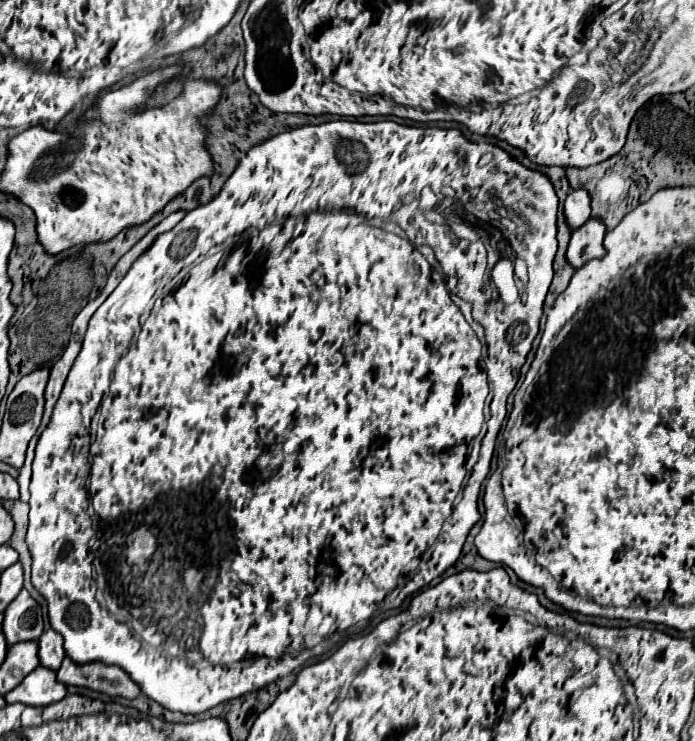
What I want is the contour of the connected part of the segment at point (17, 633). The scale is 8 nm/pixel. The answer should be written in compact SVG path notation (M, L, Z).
M22 588L20 596L4 610L6 642L12 646L22 640L38 640L42 630L42 606L26 592L26 588Z

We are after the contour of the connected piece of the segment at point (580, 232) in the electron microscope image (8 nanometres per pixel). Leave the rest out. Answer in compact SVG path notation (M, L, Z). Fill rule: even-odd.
M590 218L584 228L578 228L568 244L568 262L574 268L580 268L590 258L598 258L604 254L604 236L606 226L600 218Z

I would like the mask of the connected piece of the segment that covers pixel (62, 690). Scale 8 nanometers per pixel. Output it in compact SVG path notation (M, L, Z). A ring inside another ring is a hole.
M44 666L34 668L20 686L10 690L4 698L8 704L22 702L28 706L48 706L66 696L66 686L56 680L56 672Z

